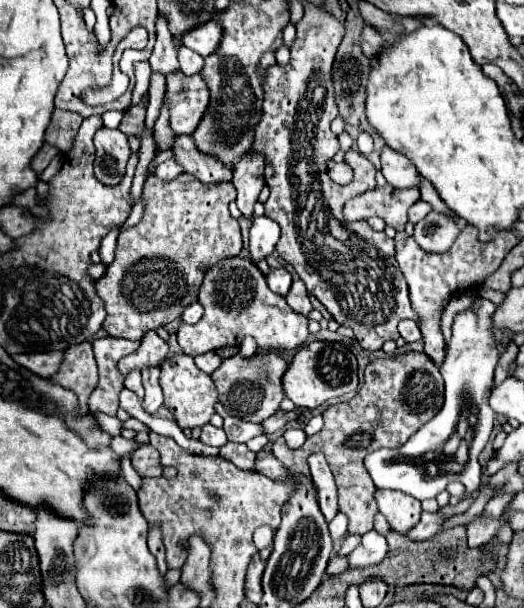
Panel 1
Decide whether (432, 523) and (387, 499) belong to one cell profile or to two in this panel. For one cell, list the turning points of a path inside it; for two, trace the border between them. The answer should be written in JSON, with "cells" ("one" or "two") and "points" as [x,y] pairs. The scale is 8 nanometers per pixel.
{"cells":"two","points":[[407,535],[408,532],[410,532],[410,530],[413,530],[416,527],[416,524],[419,524],[423,511]]}

